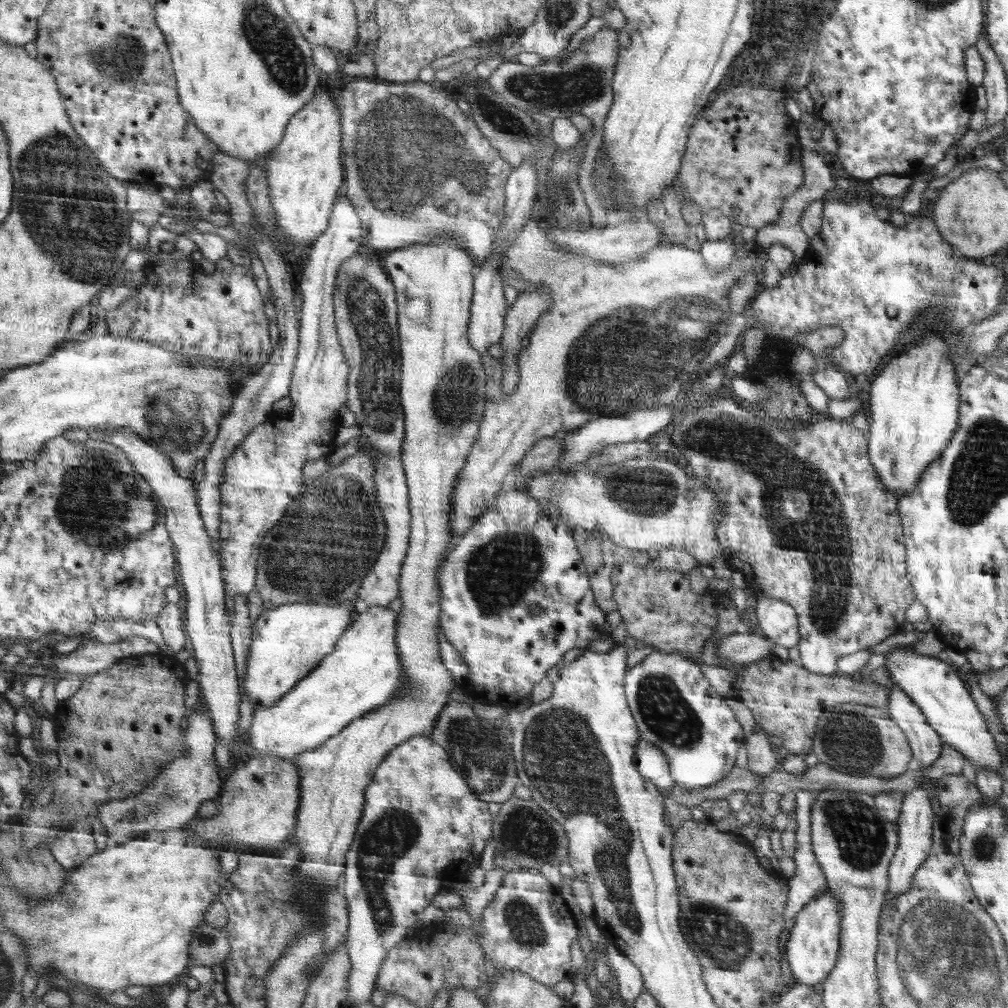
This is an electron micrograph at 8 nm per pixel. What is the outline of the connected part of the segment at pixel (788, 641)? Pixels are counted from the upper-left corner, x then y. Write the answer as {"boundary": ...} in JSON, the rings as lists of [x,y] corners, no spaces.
{"boundary":[[[753,592],[753,596],[757,598],[757,608],[755,608],[757,624],[763,630],[765,638],[771,644],[779,644],[783,648],[795,646],[799,640],[797,610],[783,600],[767,598],[761,592]]]}

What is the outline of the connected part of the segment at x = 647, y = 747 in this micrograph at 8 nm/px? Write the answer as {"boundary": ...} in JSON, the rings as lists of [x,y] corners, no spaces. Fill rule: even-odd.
{"boundary":[[[639,740],[637,746],[637,770],[649,784],[659,786],[661,790],[671,790],[675,786],[669,772],[669,762],[663,752],[643,740]]]}

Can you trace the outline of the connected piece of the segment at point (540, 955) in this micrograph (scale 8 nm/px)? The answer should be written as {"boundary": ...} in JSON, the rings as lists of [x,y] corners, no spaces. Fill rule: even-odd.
{"boundary":[[[511,870],[483,918],[485,930],[479,936],[485,954],[493,958],[499,972],[519,970],[551,988],[567,980],[569,946],[577,936],[577,928],[565,906],[561,886],[547,880],[539,870]]]}

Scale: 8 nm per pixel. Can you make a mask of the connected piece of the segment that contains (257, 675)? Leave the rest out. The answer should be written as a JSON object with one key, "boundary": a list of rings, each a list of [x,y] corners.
{"boundary":[[[347,600],[341,604],[287,604],[275,610],[263,610],[255,634],[247,666],[245,688],[253,706],[275,706],[283,700],[303,678],[315,672],[321,662],[335,652],[343,634],[363,612],[363,604]]]}

